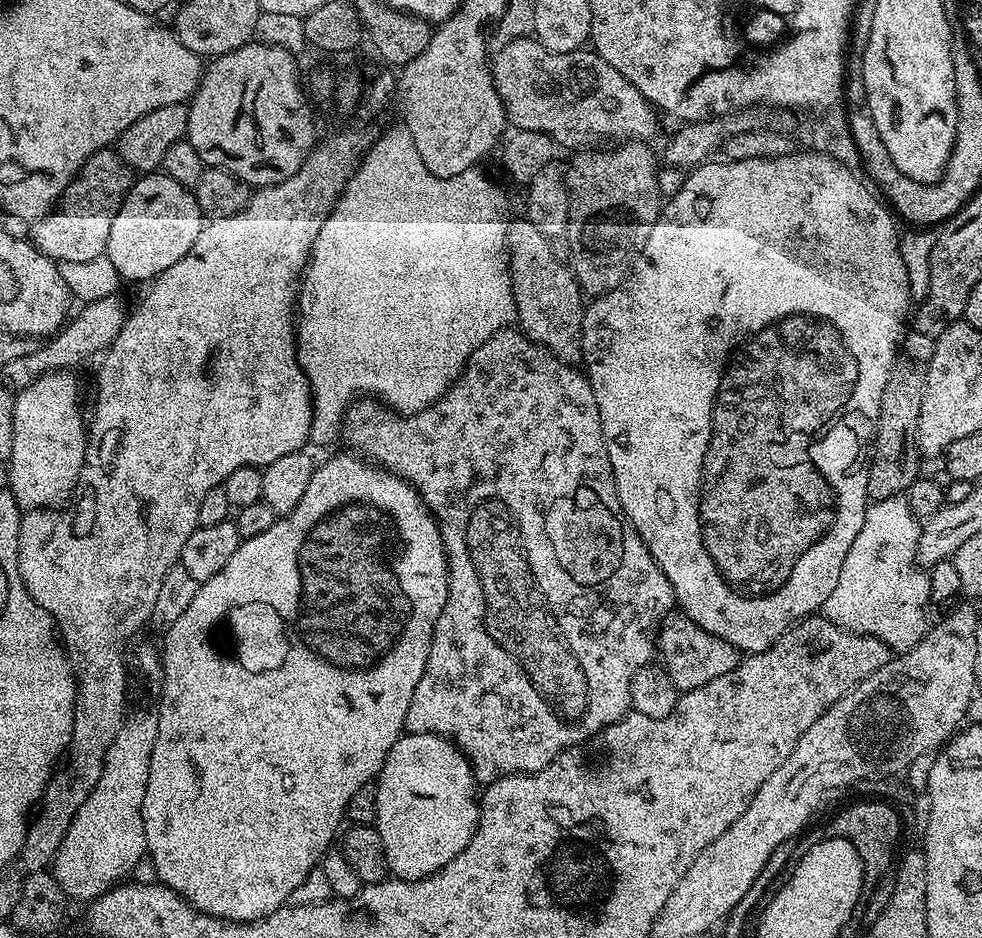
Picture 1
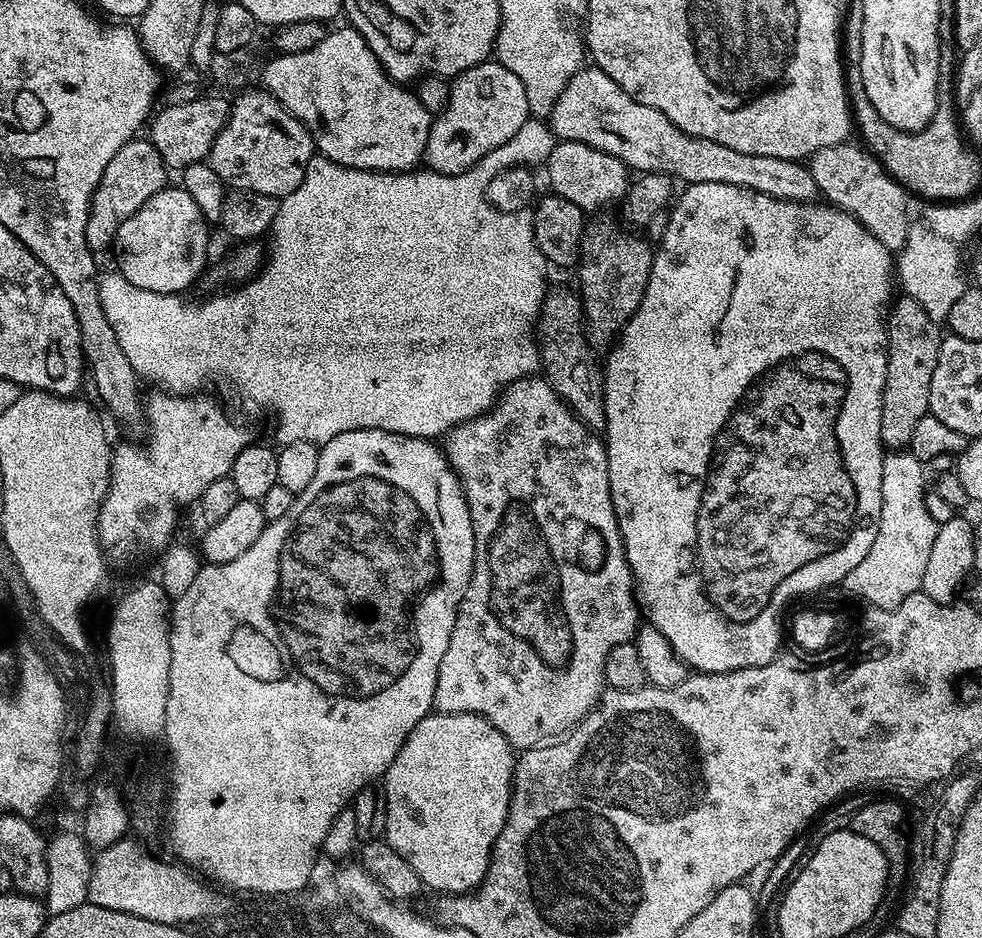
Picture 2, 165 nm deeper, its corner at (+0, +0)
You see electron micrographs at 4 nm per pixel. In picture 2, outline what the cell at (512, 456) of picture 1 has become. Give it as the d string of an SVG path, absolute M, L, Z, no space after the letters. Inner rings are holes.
M536 374L506 385L487 412L453 426L442 442L444 457L448 459L452 471L460 477L460 486L464 489L464 497L470 510L474 526L474 570L467 597L458 606L458 614L454 618L454 634L450 634L450 646L446 646L442 666L438 666L434 708L436 712L474 714L486 718L504 735L513 749L539 748L541 744L563 737L596 707L600 693L606 688L604 663L610 650L614 650L614 646L619 644L629 643L642 624L642 612L634 591L632 571L626 562L622 534L610 498L608 450L605 441L566 407L564 399L548 385L547 380Z

